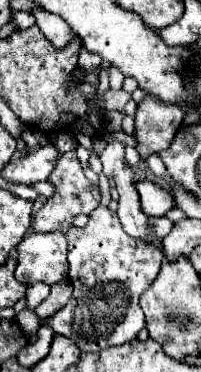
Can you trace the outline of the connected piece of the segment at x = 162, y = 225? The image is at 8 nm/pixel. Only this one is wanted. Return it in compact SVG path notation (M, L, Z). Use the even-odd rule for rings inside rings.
M162 217L162 219L150 219L150 229L152 229L152 233L160 233L160 239L166 237L166 235L170 233L172 225L174 225L174 223L172 223L168 217Z

